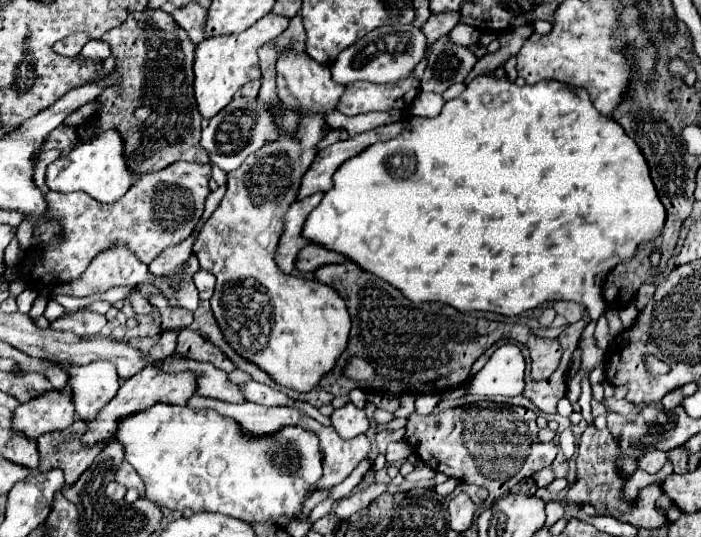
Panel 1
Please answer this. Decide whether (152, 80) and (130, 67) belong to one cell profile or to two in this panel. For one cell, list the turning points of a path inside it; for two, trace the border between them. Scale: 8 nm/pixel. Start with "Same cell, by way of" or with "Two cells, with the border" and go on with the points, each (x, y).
Same cell, by way of (143, 70)

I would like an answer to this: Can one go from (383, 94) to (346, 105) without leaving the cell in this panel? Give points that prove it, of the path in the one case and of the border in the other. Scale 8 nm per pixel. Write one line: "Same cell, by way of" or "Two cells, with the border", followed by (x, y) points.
Same cell, by way of (363, 98)

